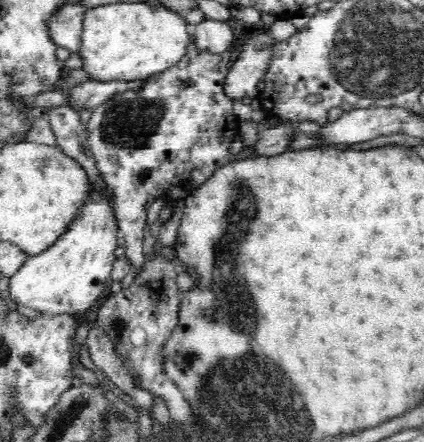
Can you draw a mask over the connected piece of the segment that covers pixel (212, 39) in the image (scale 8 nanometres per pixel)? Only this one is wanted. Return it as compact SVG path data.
M207 18L201 24L197 24L195 36L201 52L221 54L231 50L231 42L235 34L233 34L233 28L229 26L231 22L219 22L219 20L207 20Z

